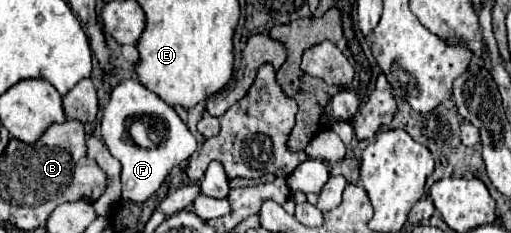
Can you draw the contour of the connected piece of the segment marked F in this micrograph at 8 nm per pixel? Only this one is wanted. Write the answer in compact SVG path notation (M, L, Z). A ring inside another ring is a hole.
M134 78L120 82L112 90L110 102L104 108L100 124L102 124L102 140L106 142L110 154L116 156L122 164L122 198L128 198L134 202L144 202L148 196L152 196L160 188L164 178L170 174L170 170L174 166L178 166L180 162L188 160L196 150L196 138L188 130L186 122L176 114L176 110L172 106L168 106L158 94L154 94L152 90L148 90ZM140 116L154 116L166 124L164 132L160 134L160 142L152 150L136 146L126 136L130 122Z

